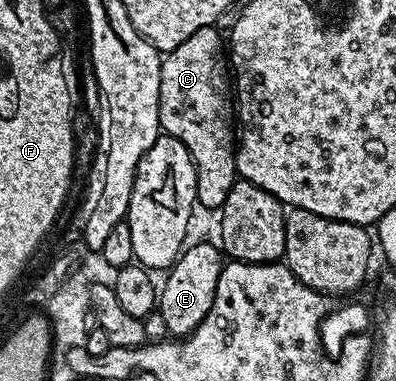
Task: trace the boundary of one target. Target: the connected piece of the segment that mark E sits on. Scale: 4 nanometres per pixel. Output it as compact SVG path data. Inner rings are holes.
M197 242L186 245L177 261L169 267L164 275L165 283L159 286L159 309L163 321L167 323L169 334L174 339L185 337L199 326L203 316L211 312L211 304L215 300L215 288L219 284L223 251L220 245L209 242Z

